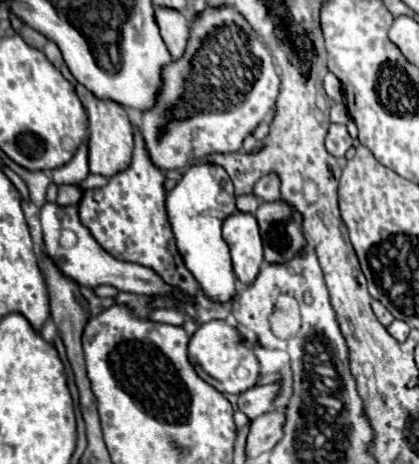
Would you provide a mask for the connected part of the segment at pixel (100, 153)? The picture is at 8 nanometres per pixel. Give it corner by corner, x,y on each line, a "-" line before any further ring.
76,85
76,93
90,119
90,127
88,127
90,129
90,143
88,143
90,173
112,177
130,165
132,151
134,151
134,125
130,123
128,113
122,105
94,97
94,93
90,93
84,85

